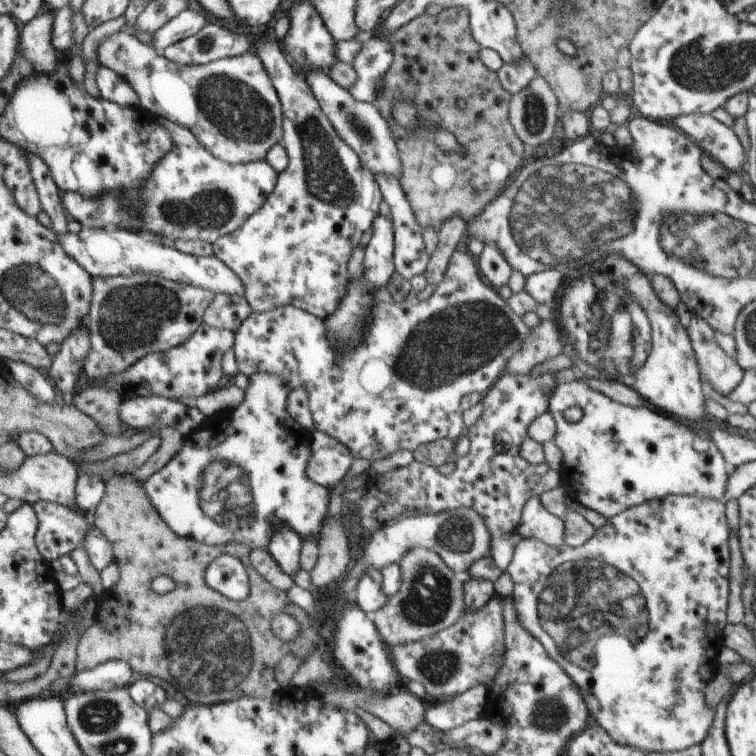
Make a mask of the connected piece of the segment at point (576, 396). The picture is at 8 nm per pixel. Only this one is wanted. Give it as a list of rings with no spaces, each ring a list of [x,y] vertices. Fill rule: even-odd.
[[[583,379],[558,384],[548,402],[547,412],[554,420],[553,441],[562,454],[560,474],[567,496],[581,506],[599,512],[603,518],[611,519],[629,507],[663,499],[667,495],[693,495],[721,502],[730,471],[723,454],[706,431],[695,430],[685,423],[677,426],[675,419],[651,412],[644,405],[632,407],[618,403],[592,389]],[[571,405],[579,406],[583,412],[581,420],[575,423],[566,422],[561,415]]]

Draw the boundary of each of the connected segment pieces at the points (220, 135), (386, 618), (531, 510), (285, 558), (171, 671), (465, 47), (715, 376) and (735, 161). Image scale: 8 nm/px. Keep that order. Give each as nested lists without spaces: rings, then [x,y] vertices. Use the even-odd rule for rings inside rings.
[[[127,29],[105,37],[98,48],[101,65],[127,79],[140,98],[141,108],[157,118],[168,118],[172,126],[188,128],[205,148],[228,163],[247,164],[262,161],[283,138],[283,108],[272,76],[256,53],[217,59],[206,65],[182,65],[161,56],[156,48],[144,43]]]
[[[410,548],[397,565],[401,575],[399,588],[373,613],[377,628],[381,628],[381,638],[390,648],[438,633],[464,614],[463,581],[434,550]]]
[[[536,496],[524,505],[517,532],[522,538],[535,537],[551,547],[564,544],[564,521],[545,510]]]
[[[280,525],[268,550],[279,563],[279,566],[289,575],[301,570],[302,536],[291,527]]]
[[[131,473],[123,476],[109,476],[106,483],[106,495],[98,506],[96,526],[110,540],[114,548],[115,562],[119,566],[120,579],[103,591],[97,601],[95,622],[80,638],[78,644],[77,671],[95,668],[112,660],[128,661],[137,674],[155,676],[171,682],[177,678],[183,684],[191,686],[193,693],[186,688],[174,686],[189,703],[212,705],[228,702],[242,695],[260,699],[274,698],[283,692],[282,684],[276,679],[276,668],[287,655],[297,655],[305,661],[307,639],[307,613],[296,605],[288,592],[277,590],[252,563],[252,550],[241,543],[229,543],[213,547],[195,539],[179,536],[153,506],[146,490],[137,484]],[[231,555],[243,561],[250,576],[250,595],[242,601],[234,601],[205,582],[205,570],[220,556]],[[157,576],[170,577],[176,587],[168,593],[157,594],[151,588],[151,582]],[[280,612],[291,613],[301,624],[302,631],[293,642],[283,642],[275,636],[272,629],[273,617]]]
[[[466,8],[442,9],[435,16],[423,12],[404,24],[399,31],[380,36],[390,42],[392,64],[381,76],[382,88],[377,91],[374,104],[392,128],[402,164],[402,177],[398,182],[418,225],[422,230],[432,226],[437,232],[440,224],[450,216],[460,216],[465,223],[476,219],[486,205],[509,186],[517,171],[530,159],[525,157],[524,141],[517,136],[509,122],[509,107],[514,94],[505,89],[496,73],[483,66],[478,59],[481,46],[472,36]],[[400,98],[418,111],[418,123],[412,127],[393,126],[392,108]],[[439,129],[445,129],[453,135],[455,149],[444,151],[434,143],[434,134]]]
[[[692,315],[687,325],[699,374],[707,386],[727,396],[742,379],[742,368],[713,339],[714,330],[700,316]]]
[[[689,113],[670,120],[681,132],[693,137],[706,154],[729,172],[741,173],[747,159],[745,149],[732,129],[707,113]]]

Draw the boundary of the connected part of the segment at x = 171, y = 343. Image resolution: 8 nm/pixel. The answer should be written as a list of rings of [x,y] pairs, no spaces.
[[[147,273],[93,277],[93,280],[94,297],[88,326],[92,349],[86,358],[84,370],[89,380],[93,381],[108,380],[111,375],[125,372],[148,354],[168,351],[187,342],[204,323],[205,313],[217,296],[217,292],[209,289]]]

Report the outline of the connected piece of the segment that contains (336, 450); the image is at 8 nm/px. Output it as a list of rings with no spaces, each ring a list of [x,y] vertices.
[[[311,431],[311,459],[308,479],[322,487],[332,488],[344,476],[351,464],[352,453],[345,445],[321,431]]]

